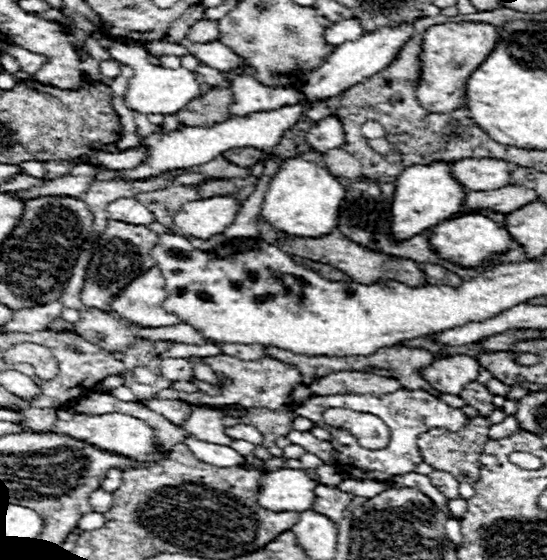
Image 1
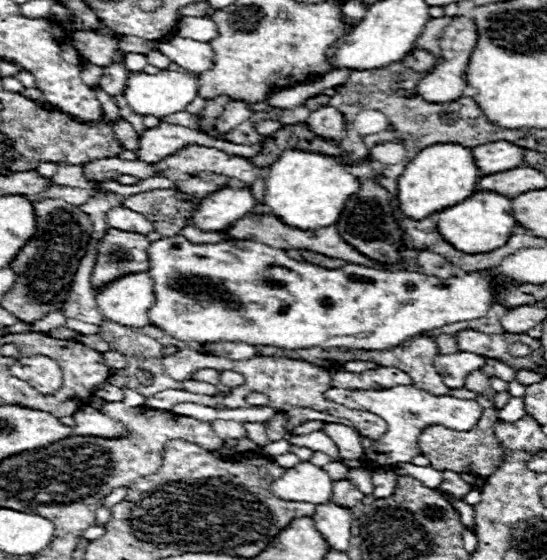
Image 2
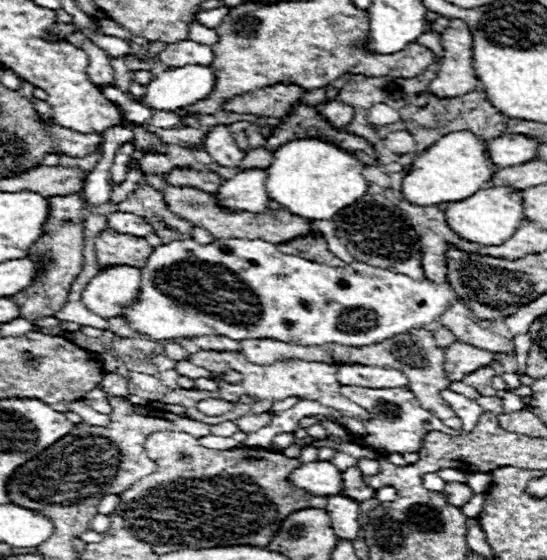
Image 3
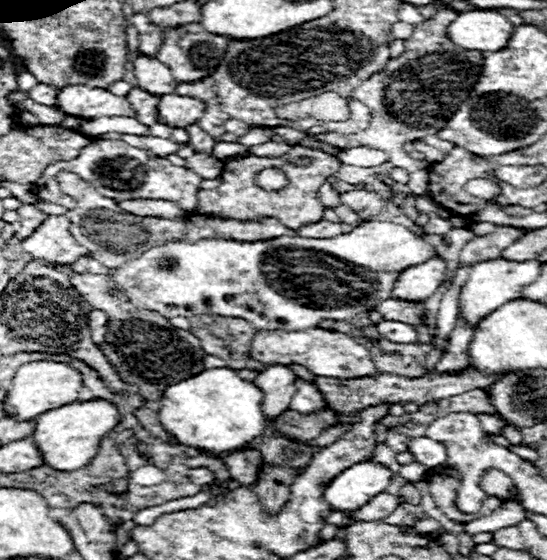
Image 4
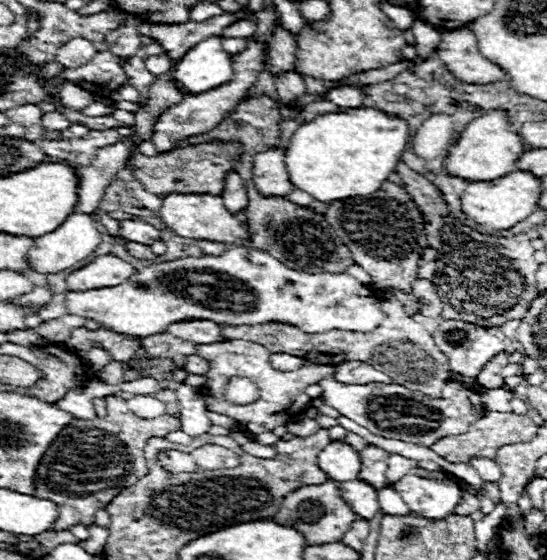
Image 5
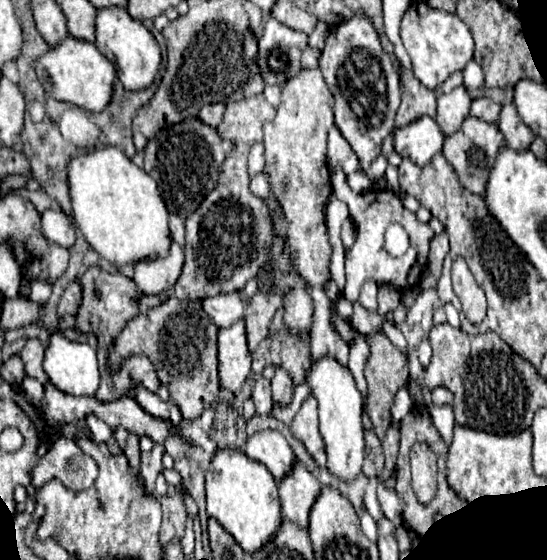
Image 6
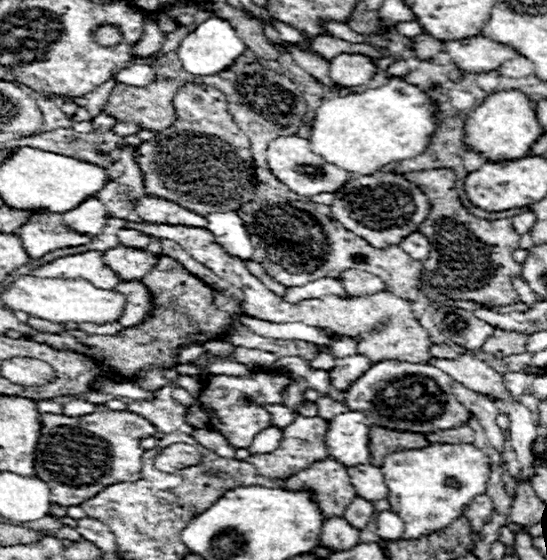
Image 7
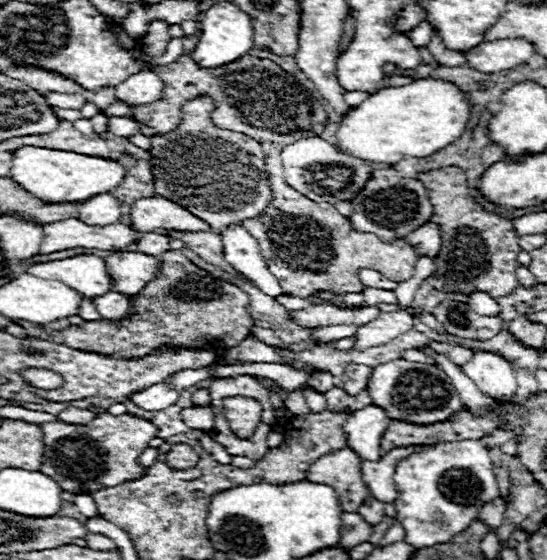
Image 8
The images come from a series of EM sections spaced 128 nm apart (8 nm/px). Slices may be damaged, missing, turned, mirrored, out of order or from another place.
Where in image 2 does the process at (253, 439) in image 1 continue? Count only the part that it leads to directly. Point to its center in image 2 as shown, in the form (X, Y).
(228, 431)

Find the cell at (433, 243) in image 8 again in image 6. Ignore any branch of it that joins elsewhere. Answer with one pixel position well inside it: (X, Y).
(210, 114)

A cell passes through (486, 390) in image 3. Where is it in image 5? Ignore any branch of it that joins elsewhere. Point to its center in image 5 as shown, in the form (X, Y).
(490, 378)

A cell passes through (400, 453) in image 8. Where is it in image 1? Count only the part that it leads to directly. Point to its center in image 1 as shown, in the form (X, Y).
(316, 535)

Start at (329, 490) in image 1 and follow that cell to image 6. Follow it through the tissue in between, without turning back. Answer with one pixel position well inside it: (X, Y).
(415, 105)

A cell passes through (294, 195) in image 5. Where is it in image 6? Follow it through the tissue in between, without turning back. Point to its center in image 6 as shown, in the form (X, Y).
(178, 224)

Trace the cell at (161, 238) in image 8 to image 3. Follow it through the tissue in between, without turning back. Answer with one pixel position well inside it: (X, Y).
(121, 222)

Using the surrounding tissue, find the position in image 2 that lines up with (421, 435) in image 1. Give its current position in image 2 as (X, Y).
(427, 429)

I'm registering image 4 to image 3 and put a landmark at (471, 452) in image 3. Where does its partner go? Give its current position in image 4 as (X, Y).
(39, 143)

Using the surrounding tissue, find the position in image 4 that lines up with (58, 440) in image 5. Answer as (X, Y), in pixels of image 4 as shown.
(452, 113)

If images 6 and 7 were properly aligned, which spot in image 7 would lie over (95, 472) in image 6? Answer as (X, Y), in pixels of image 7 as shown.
(100, 52)

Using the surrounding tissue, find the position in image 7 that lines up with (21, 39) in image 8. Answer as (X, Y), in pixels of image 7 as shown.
(13, 36)

